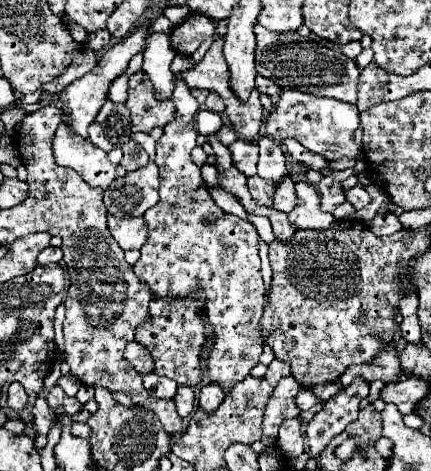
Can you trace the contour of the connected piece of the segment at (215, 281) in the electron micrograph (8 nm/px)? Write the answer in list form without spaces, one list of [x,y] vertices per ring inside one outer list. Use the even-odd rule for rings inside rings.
[[[175,74],[173,76],[173,104],[177,108],[177,120],[169,122],[165,126],[163,136],[157,140],[157,156],[155,164],[159,166],[161,176],[161,200],[149,208],[143,218],[149,226],[149,238],[141,248],[141,258],[135,262],[133,272],[139,280],[143,280],[155,298],[191,298],[191,300],[203,300],[203,316],[209,322],[209,326],[215,332],[211,352],[207,356],[205,376],[209,382],[219,384],[225,392],[231,392],[233,386],[243,380],[251,368],[259,362],[261,350],[263,350],[263,336],[259,330],[259,320],[263,314],[263,296],[265,296],[265,284],[261,280],[261,262],[259,262],[259,250],[257,250],[257,230],[249,220],[241,220],[239,216],[223,212],[211,198],[209,188],[205,186],[201,178],[201,170],[191,160],[191,150],[197,146],[197,130],[195,130],[195,116],[199,110],[197,100],[191,96],[189,86],[185,80]]]

